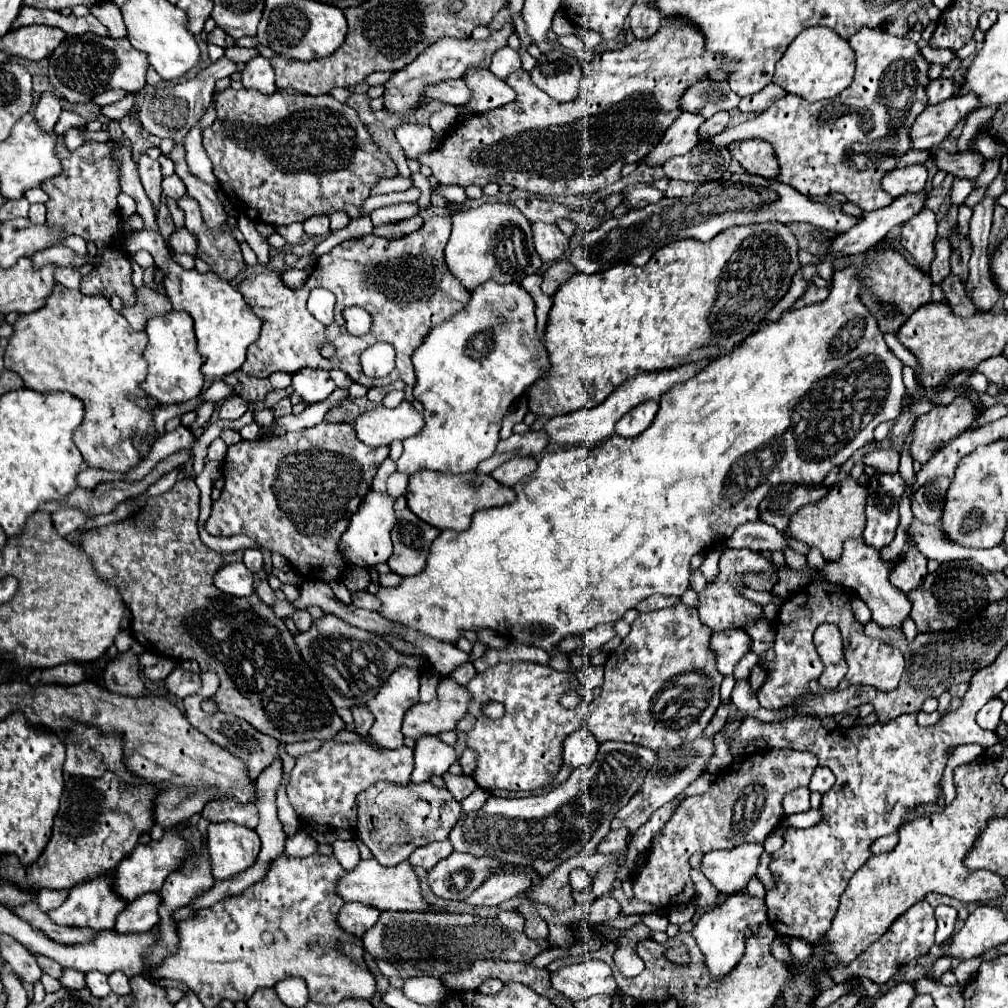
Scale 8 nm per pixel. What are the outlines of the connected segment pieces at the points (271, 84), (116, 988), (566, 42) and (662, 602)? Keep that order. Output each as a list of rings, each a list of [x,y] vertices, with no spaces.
[[[261,56],[251,58],[245,64],[245,70],[241,72],[241,82],[243,82],[243,88],[247,88],[247,90],[257,90],[263,94],[275,94],[277,92],[273,68],[271,68],[269,60],[261,58]]]
[[[113,972],[113,974],[109,974],[109,986],[111,986],[111,990],[113,990],[115,994],[119,994],[119,996],[125,996],[125,994],[131,992],[131,988],[129,988],[129,978],[127,978],[123,972]]]
[[[571,34],[571,36],[563,36],[563,38],[559,38],[559,44],[565,46],[565,48],[569,48],[569,50],[583,50],[583,48],[585,48],[583,38],[577,36],[577,34]]]
[[[651,594],[647,596],[643,602],[639,602],[639,606],[635,606],[637,612],[653,612],[653,610],[663,610],[667,606],[677,604],[679,598],[675,596],[663,596],[663,594]]]

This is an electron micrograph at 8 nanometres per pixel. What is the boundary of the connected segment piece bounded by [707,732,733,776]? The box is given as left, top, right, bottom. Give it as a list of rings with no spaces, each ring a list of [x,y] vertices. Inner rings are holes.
[[[719,732],[719,734],[715,736],[715,754],[713,754],[711,762],[709,762],[709,770],[707,770],[707,772],[709,772],[711,776],[719,776],[719,772],[727,770],[727,766],[729,766],[731,762],[733,762],[733,756],[731,756],[727,744],[725,744],[725,734]]]

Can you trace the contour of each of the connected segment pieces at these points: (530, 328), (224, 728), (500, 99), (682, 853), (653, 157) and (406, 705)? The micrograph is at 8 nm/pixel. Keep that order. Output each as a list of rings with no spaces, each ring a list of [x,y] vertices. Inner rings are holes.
[[[485,282],[471,292],[469,304],[453,318],[435,326],[423,346],[413,352],[413,366],[417,384],[413,398],[425,408],[425,426],[419,434],[403,440],[403,454],[395,462],[399,472],[415,474],[419,470],[437,470],[445,474],[471,472],[477,464],[495,452],[499,442],[501,420],[509,406],[549,370],[549,358],[543,342],[537,338],[535,302],[521,284],[497,284]]]
[[[212,671],[204,672],[204,687],[199,690],[199,694],[193,694],[193,696],[187,696],[183,698],[183,704],[185,704],[185,716],[187,720],[191,722],[191,726],[195,726],[199,732],[203,732],[209,740],[213,740],[215,744],[231,750],[231,754],[235,754],[237,758],[241,758],[245,764],[247,764],[247,770],[249,770],[249,776],[255,780],[277,756],[277,746],[279,742],[267,734],[261,734],[257,732],[251,724],[247,724],[245,720],[241,718],[235,718],[231,714],[205,714],[201,710],[201,702],[210,695],[214,695],[219,687],[219,678],[216,673]]]
[[[471,70],[471,74],[463,76],[463,80],[471,86],[471,102],[463,104],[471,112],[483,114],[515,100],[515,90],[495,78],[491,70]]]
[[[761,750],[747,756],[737,772],[723,772],[705,794],[685,798],[663,826],[663,834],[653,838],[647,862],[633,876],[635,898],[657,906],[691,902],[695,886],[689,876],[689,858],[695,852],[723,850],[745,842],[763,844],[783,820],[781,802],[785,794],[799,786],[809,786],[818,765],[810,752]]]
[[[681,114],[663,134],[659,144],[645,156],[647,166],[663,166],[667,158],[687,154],[697,142],[697,128],[701,126],[703,118],[699,114]]]
[[[399,666],[399,670],[395,670],[395,674],[391,674],[391,678],[387,678],[387,682],[383,684],[383,690],[379,690],[379,694],[365,704],[367,710],[371,710],[371,714],[375,716],[375,722],[369,730],[369,736],[383,748],[399,748],[403,746],[403,734],[401,734],[401,720],[405,716],[405,712],[415,706],[419,702],[419,670],[411,670],[409,666]]]

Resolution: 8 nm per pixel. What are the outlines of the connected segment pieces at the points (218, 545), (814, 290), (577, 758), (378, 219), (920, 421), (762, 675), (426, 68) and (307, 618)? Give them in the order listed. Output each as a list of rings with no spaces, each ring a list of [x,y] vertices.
[[[199,528],[199,534],[201,534],[201,540],[203,540],[209,548],[213,548],[213,550],[217,552],[235,552],[248,548],[258,548],[256,541],[244,534],[224,538],[213,538],[213,536],[209,536],[203,528]]]
[[[807,286],[807,292],[803,294],[803,298],[799,298],[799,302],[793,304],[793,308],[801,308],[807,304],[815,304],[815,302],[823,302],[827,298],[827,288],[817,288],[817,286]]]
[[[583,726],[583,728],[575,730],[575,734],[569,734],[563,740],[563,760],[567,764],[571,764],[573,768],[587,766],[595,760],[597,748],[599,748],[599,742],[591,734],[591,730],[587,730],[587,726]]]
[[[393,204],[393,206],[383,206],[383,208],[377,208],[369,214],[371,222],[375,226],[383,226],[383,224],[397,224],[401,220],[407,220],[407,218],[413,218],[419,214],[419,206],[417,204]]]
[[[959,396],[949,406],[935,406],[919,416],[913,426],[913,442],[909,448],[913,460],[925,464],[939,444],[965,432],[979,412],[981,410],[975,410],[967,396]]]
[[[755,666],[750,675],[750,684],[755,693],[759,691],[759,688],[763,685],[763,682],[765,682],[767,678],[766,673],[762,670],[762,668],[759,668],[759,666]]]
[[[505,24],[501,30],[493,32],[487,40],[455,40],[455,38],[441,38],[431,48],[427,48],[423,54],[419,54],[409,66],[395,72],[391,80],[385,82],[385,108],[389,112],[405,112],[417,108],[417,104],[423,98],[425,86],[433,86],[437,82],[443,82],[447,78],[461,78],[469,68],[489,68],[491,56],[507,46],[507,38],[513,34],[513,24]]]
[[[297,610],[297,612],[291,616],[291,620],[295,622],[297,630],[309,630],[309,626],[313,624],[313,618],[311,618],[311,614],[309,614],[307,610]]]

